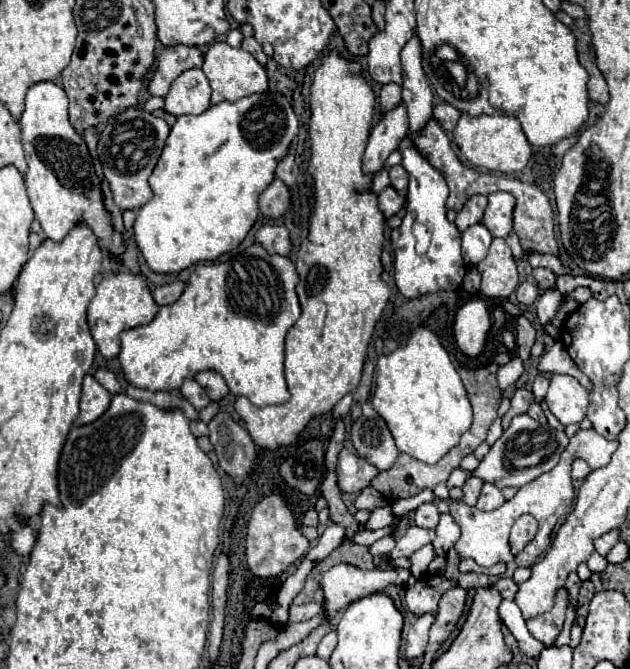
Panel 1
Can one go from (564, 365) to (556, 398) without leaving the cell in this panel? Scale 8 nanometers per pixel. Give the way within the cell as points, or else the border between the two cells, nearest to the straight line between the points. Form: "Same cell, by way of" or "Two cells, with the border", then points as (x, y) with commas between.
Two cells, with the border (549, 375), (566, 374), (571, 375), (572, 377), (576, 377), (576, 379), (578, 379), (578, 381), (589, 392)

